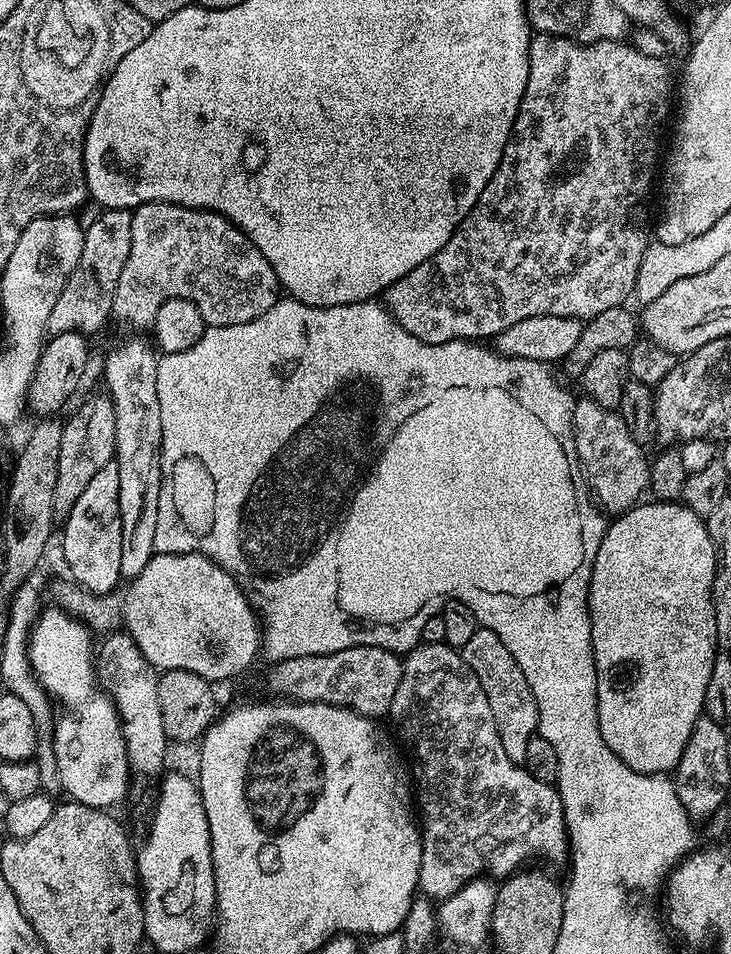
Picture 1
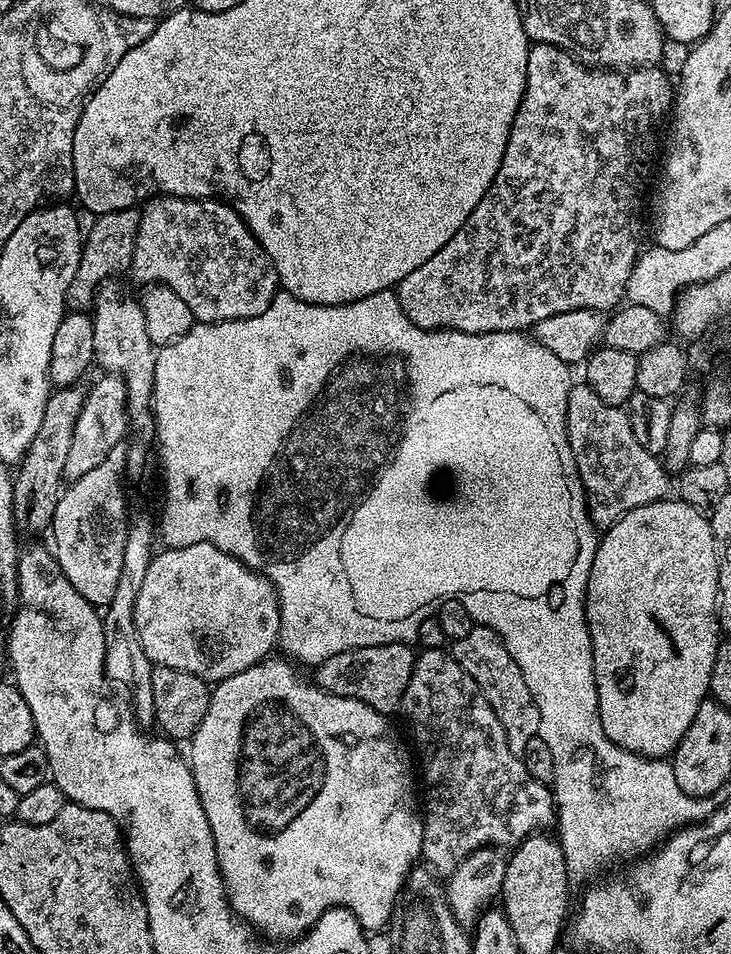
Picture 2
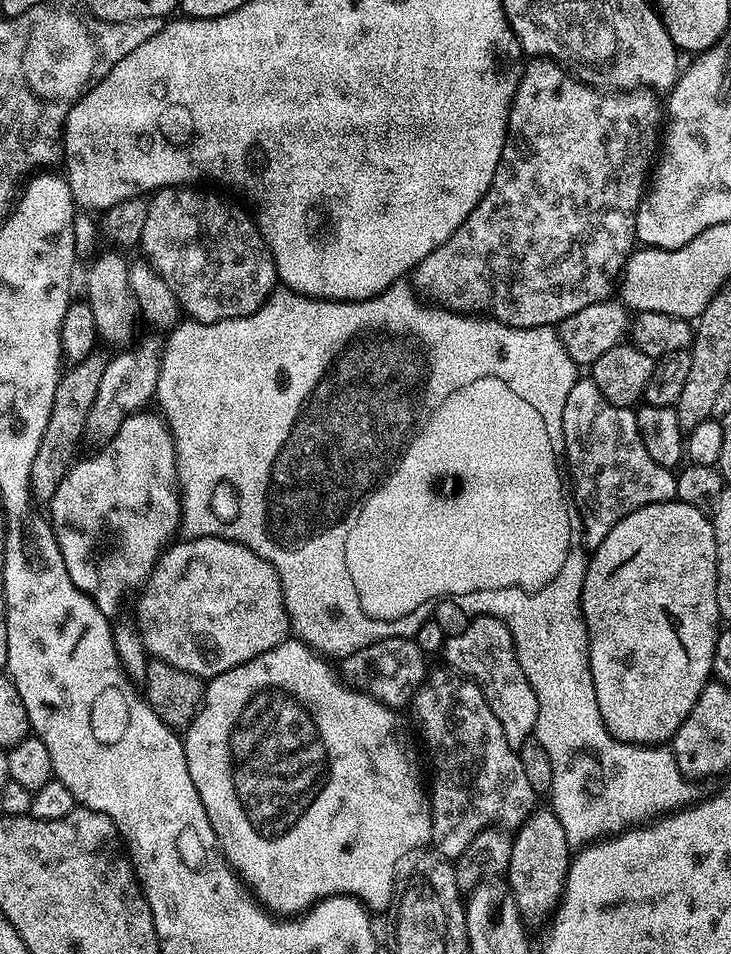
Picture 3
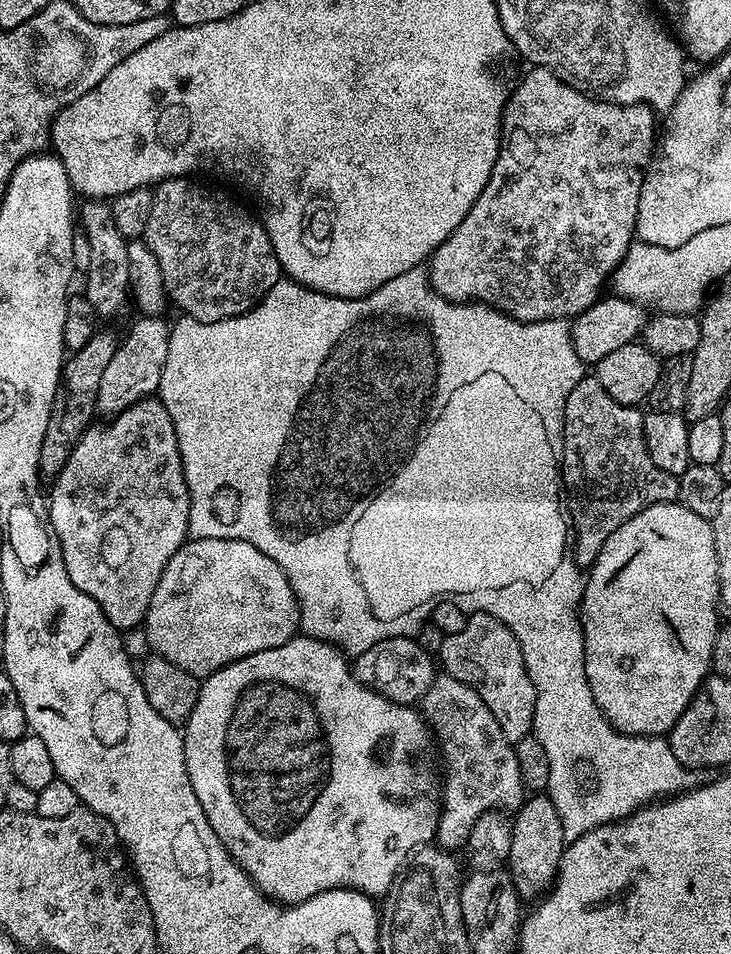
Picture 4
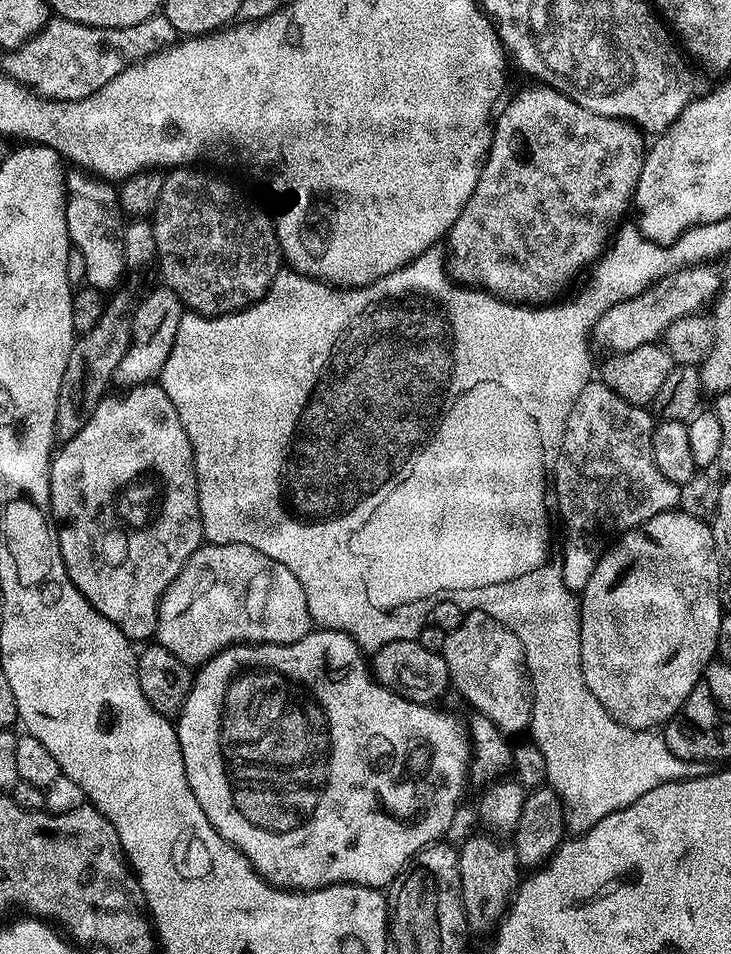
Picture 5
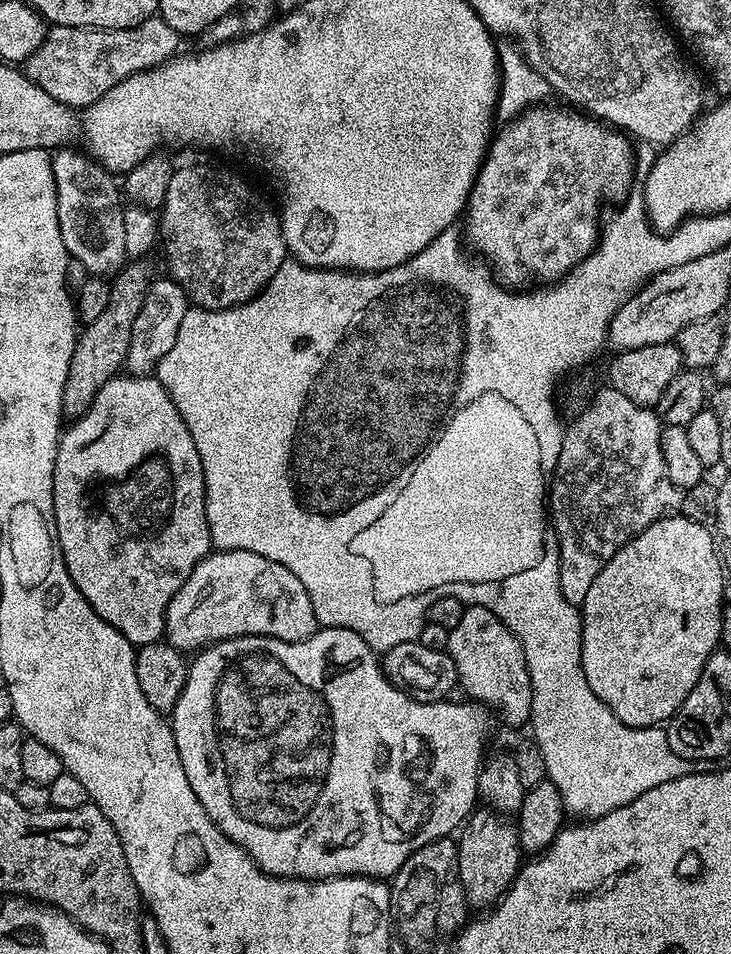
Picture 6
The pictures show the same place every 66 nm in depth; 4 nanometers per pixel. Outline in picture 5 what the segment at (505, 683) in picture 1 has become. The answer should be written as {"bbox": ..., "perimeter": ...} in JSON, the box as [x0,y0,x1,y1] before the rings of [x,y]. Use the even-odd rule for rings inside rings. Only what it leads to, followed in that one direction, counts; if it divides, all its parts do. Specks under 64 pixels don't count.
{"bbox":[442,612,532,734],"perimeter":[[[469,612],[458,630],[447,633],[442,653],[453,689],[468,692],[468,700],[479,715],[490,718],[505,734],[529,727],[532,714],[532,681],[524,661],[522,642],[489,614]]]}

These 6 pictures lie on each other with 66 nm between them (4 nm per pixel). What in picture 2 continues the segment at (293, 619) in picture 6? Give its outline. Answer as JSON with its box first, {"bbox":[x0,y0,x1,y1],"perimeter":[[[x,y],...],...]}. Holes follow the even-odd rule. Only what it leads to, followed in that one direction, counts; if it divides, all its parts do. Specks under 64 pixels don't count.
{"bbox":[134,542,280,682],"perimeter":[[[198,542],[194,546],[185,548],[165,547],[164,552],[157,551],[150,562],[150,570],[146,570],[146,578],[142,581],[142,590],[138,590],[138,598],[134,606],[134,622],[138,630],[138,638],[142,638],[142,650],[146,650],[146,658],[150,658],[153,665],[170,666],[174,670],[186,670],[190,674],[198,674],[198,678],[209,682],[219,682],[254,666],[259,660],[269,659],[273,655],[280,638],[280,603],[276,597],[274,586],[267,576],[261,576],[253,568],[248,568],[238,558],[228,552],[218,550],[218,546]]]}

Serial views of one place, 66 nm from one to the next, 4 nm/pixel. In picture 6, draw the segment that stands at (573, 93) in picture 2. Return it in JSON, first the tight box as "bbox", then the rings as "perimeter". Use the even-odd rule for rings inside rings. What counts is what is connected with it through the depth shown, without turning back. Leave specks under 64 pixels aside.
{"bbox":[462,106,633,290],"perimeter":[[[548,106],[525,109],[520,115],[511,117],[505,123],[508,125],[491,137],[488,154],[476,175],[476,185],[468,195],[468,207],[462,220],[466,240],[468,235],[469,242],[495,269],[495,279],[513,290],[535,285],[537,281],[555,282],[578,266],[599,241],[600,207],[607,200],[623,201],[633,191],[633,141],[623,131],[567,107],[544,107]]]}

